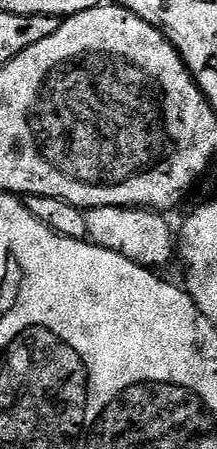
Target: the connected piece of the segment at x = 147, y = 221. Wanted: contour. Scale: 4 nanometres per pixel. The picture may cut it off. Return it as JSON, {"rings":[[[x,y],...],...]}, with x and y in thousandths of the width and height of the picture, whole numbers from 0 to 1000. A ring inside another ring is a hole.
{"rings":[[[636,459],[415,463],[396,470],[406,532],[456,552],[558,561],[659,595],[728,597],[779,586],[793,570],[806,570],[806,521],[747,481],[747,474]]]}

